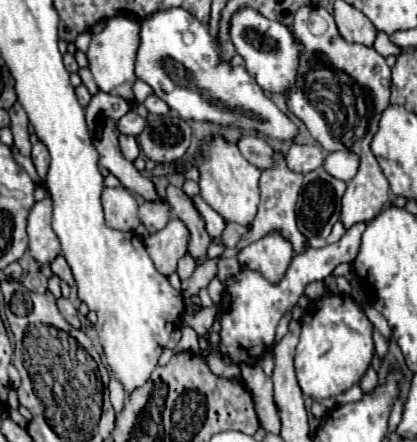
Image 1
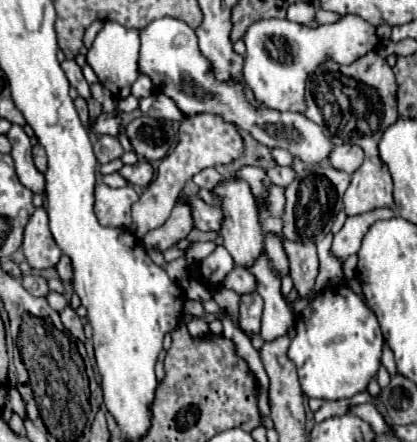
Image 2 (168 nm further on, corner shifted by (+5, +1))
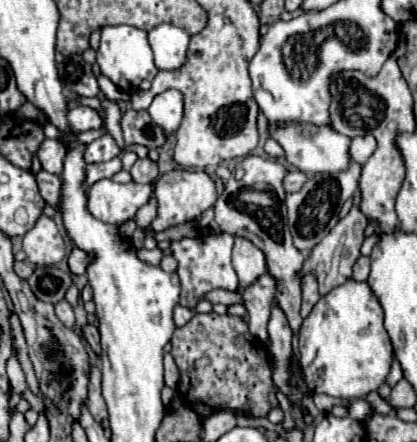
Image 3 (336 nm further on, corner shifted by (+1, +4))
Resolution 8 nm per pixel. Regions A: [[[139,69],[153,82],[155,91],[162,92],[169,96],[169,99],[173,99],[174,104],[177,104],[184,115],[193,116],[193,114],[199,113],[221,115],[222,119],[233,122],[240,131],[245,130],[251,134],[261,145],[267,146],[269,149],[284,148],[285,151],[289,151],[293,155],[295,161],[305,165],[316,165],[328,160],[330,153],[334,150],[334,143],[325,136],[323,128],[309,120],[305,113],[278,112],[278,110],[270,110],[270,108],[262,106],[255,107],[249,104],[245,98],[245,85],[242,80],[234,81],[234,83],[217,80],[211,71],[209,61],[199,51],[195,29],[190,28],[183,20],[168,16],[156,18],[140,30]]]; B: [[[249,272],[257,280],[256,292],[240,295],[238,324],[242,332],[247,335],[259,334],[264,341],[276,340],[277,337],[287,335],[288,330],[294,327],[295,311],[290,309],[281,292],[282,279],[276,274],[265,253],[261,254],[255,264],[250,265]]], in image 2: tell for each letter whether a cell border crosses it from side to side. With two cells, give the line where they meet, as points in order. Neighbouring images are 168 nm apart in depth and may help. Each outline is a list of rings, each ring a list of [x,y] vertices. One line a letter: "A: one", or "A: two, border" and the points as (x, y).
A: one
B: two, border (256, 290), (263, 303), (259, 333)

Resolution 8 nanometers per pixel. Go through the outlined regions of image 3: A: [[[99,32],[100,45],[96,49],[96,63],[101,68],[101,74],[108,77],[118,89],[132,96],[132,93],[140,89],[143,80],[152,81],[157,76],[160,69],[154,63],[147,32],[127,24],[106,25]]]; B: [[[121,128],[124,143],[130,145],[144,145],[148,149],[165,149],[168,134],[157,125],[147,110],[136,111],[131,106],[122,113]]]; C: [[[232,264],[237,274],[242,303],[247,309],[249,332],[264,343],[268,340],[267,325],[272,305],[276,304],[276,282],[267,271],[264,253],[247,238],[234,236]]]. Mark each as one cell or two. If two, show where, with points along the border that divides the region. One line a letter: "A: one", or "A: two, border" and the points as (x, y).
A: one
B: one
C: two, border (267, 272), (264, 272), (253, 282), (239, 289)

